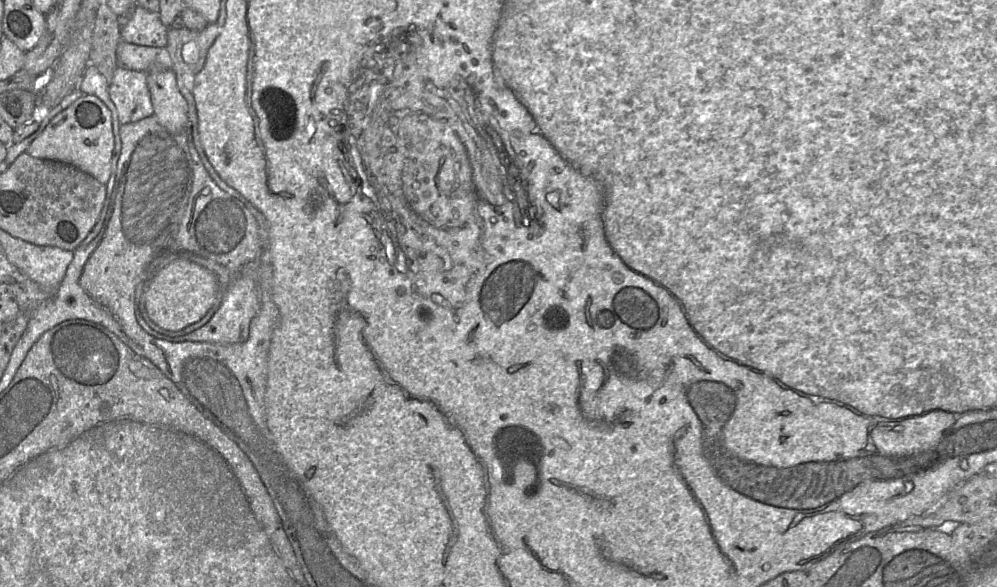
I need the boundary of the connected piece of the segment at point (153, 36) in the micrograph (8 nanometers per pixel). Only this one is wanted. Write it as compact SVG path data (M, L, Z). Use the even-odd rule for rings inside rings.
M136 4L128 17L122 21L121 40L140 46L166 47L168 27L166 27L159 18L159 13L146 10Z

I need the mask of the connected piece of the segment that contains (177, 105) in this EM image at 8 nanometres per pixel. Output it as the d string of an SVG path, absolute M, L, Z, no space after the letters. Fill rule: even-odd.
M172 69L148 72L147 86L153 105L153 115L168 132L184 132L187 122L187 103L177 86Z

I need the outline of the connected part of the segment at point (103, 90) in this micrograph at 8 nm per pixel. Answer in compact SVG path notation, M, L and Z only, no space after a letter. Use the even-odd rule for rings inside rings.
M89 63L79 82L78 89L83 92L84 95L94 95L98 97L110 110L112 117L112 129L114 135L114 147L111 158L111 171L109 179L106 183L106 195L103 203L103 207L99 218L91 231L85 237L81 245L89 244L99 233L103 225L108 206L111 201L111 196L113 193L113 188L115 187L115 178L117 171L117 163L121 153L121 137L120 137L120 122L118 118L118 112L116 106L112 102L109 92L108 85L105 77L99 72L99 70L91 63Z

